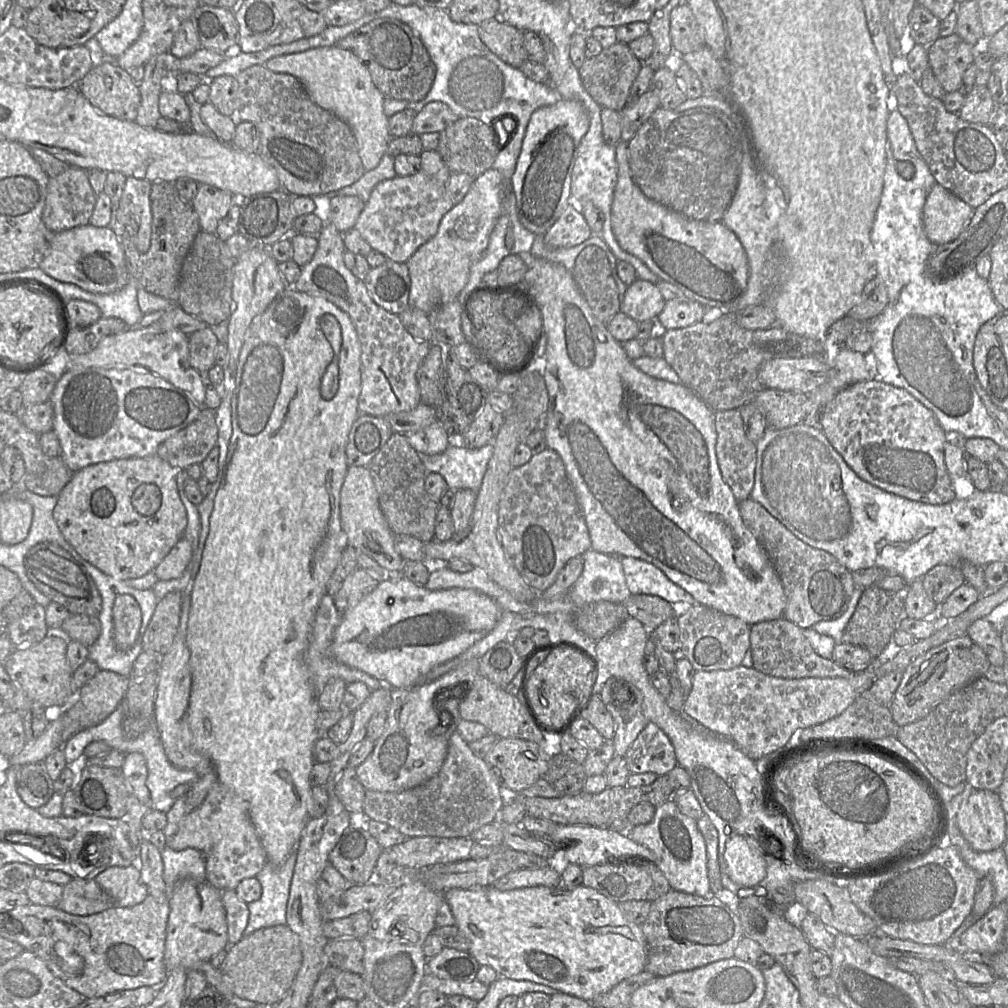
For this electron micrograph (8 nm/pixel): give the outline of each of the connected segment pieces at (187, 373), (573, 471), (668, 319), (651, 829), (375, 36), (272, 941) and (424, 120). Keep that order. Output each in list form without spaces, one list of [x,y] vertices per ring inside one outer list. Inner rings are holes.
[[[159,322],[149,327],[128,328],[103,338],[95,349],[85,354],[69,354],[69,369],[73,367],[140,368],[149,371],[181,389],[200,407],[204,407],[206,388],[198,371],[188,365],[188,336],[176,329],[165,329]]]
[[[522,252],[518,255],[521,255],[528,265],[528,271],[522,282],[515,284],[526,292],[526,299],[536,304],[540,311],[542,332],[536,338],[540,342],[542,337],[546,338],[543,378],[549,402],[541,427],[545,434],[547,448],[558,453],[564,463],[566,474],[575,491],[587,524],[591,549],[607,555],[634,557],[649,562],[663,571],[668,579],[691,594],[697,603],[737,617],[749,625],[783,617],[787,604],[783,584],[764,548],[744,524],[738,507],[739,502],[734,497],[729,485],[724,481],[718,465],[715,411],[685,385],[656,379],[640,371],[628,358],[621,343],[611,335],[607,326],[594,315],[580,292],[572,273],[562,264],[535,257],[531,252]]]
[[[670,299],[657,316],[661,327],[665,330],[684,328],[701,322],[705,315],[705,307],[695,300]]]
[[[668,800],[656,807],[652,821],[633,827],[627,837],[652,851],[655,856],[654,863],[664,874],[673,890],[700,897],[710,896],[704,838],[698,830],[697,820],[682,814],[673,800]]]
[[[376,18],[342,38],[337,46],[357,55],[367,66],[374,85],[385,98],[420,101],[425,98],[436,76],[436,67],[418,34],[394,18]]]
[[[287,924],[260,928],[226,950],[226,958],[219,967],[225,983],[237,997],[266,1005],[284,997],[302,965],[300,939]]]
[[[430,102],[416,113],[411,132],[418,135],[429,132],[440,133],[458,118],[460,117],[445,103]]]

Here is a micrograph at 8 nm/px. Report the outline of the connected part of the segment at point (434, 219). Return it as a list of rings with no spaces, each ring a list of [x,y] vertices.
[[[423,171],[409,176],[398,176],[379,182],[356,220],[354,228],[372,249],[397,263],[406,263],[415,251],[438,231],[442,217],[454,206],[449,198],[445,183],[440,183]]]

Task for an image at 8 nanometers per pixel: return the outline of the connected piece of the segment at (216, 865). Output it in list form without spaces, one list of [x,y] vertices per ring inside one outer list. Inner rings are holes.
[[[218,780],[212,784],[202,803],[180,821],[176,833],[166,838],[166,847],[173,850],[195,848],[201,851],[206,860],[205,879],[220,890],[234,890],[243,879],[255,877],[266,863],[265,851],[250,820],[245,801]]]

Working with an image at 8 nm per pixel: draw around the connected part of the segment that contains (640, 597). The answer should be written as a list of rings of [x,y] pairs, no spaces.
[[[631,594],[622,604],[629,617],[639,620],[650,632],[678,613],[670,602],[655,595]]]

